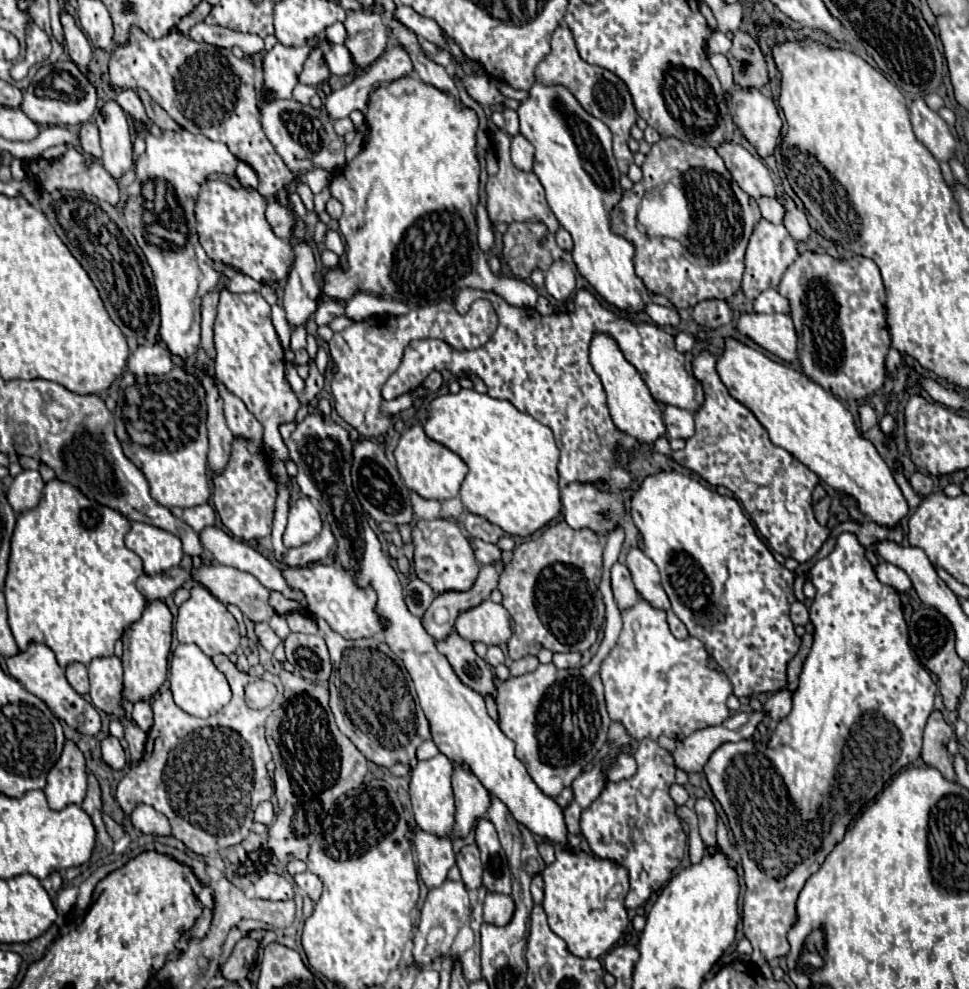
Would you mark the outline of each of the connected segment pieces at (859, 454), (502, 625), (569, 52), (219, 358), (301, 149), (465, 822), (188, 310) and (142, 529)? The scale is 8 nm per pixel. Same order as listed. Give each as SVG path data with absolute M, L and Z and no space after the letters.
M726 337L724 339L724 351L716 361L716 371L720 375L720 381L726 385L728 393L740 401L744 407L748 407L754 417L762 423L762 427L768 431L770 441L788 453L792 453L798 461L802 461L806 467L810 467L824 483L834 487L838 493L846 493L854 499L858 499L858 505L864 515L874 519L880 525L894 527L896 523L902 521L902 517L908 515L908 503L900 491L900 487L894 481L892 471L888 465L882 461L874 445L864 439L854 423L852 413L828 391L824 391L820 385L810 381L802 371L792 369L792 365L778 363L770 357L766 357L762 351L734 339Z
M490 599L462 611L456 617L454 627L460 637L472 643L482 641L486 645L506 645L510 639L510 615L502 605L492 603Z
M564 23L554 31L552 53L538 63L536 79L542 85L562 85L562 87L566 87L590 115L594 115L596 119L600 119L602 123L608 125L608 129L612 133L612 139L614 139L614 155L616 155L616 161L618 161L618 169L620 169L622 175L626 175L630 163L634 161L634 155L628 149L630 129L638 119L638 113L634 109L634 103L632 103L632 97L630 97L630 91L628 91L626 83L618 75L610 73L608 69L586 63L578 55L572 31Z
M226 287L220 289L220 303L218 303L218 315L214 323L214 345L216 345L216 377L234 393L238 395L250 413L264 425L264 447L266 455L270 459L288 461L288 447L284 445L278 427L282 423L294 423L296 413L300 409L300 401L290 389L286 375L284 375L284 351L280 345L280 339L276 335L276 329L270 319L270 305L264 301L260 293L232 293Z
M264 101L260 107L260 115L266 137L294 175L308 173L314 167L334 173L334 169L342 169L346 165L344 139L336 135L334 121L324 107L316 109L298 101Z
M454 765L454 801L456 801L456 823L452 827L452 837L466 837L478 817L490 809L490 793L484 785L462 765Z
M184 129L162 131L160 137L148 133L144 141L146 151L134 161L136 179L124 189L124 221L154 271L162 319L160 337L166 341L170 353L186 359L194 355L200 345L202 297L212 291L222 277L222 273L214 269L214 261L198 243L194 207L200 181L212 173L234 177L238 159L224 143L188 133Z
M136 521L126 535L126 547L144 561L144 571L148 575L158 575L172 567L178 567L184 555L182 543L176 535Z

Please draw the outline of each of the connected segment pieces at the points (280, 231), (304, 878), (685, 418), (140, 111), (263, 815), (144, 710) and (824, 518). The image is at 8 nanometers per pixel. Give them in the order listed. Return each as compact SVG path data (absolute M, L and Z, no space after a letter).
M270 203L266 209L266 221L270 223L272 231L280 239L288 239L294 227L294 217L290 217L290 211L280 203Z
M304 871L304 873L298 873L294 875L294 881L300 889L304 889L308 893L308 897L312 899L312 903L316 903L320 899L320 893L322 893L322 881L312 875L310 871Z
M666 405L664 425L670 439L688 439L694 435L694 415L680 407Z
M122 89L122 91L118 93L116 101L118 101L118 105L122 105L122 109L134 119L136 129L146 129L144 123L148 121L148 117L146 117L144 105L142 105L142 101L140 101L140 97L136 95L134 89Z
M264 801L264 803L258 805L258 809L254 811L254 821L270 827L270 821L274 821L274 809L272 809L270 801Z
M148 701L134 703L132 719L134 719L134 723L136 723L142 731L148 731L148 729L152 727L152 707L150 707L150 703L148 703Z
M827 495L819 502L815 503L813 505L813 512L815 515L816 520L820 525L825 526L828 522L830 513L830 504L831 504L831 498Z

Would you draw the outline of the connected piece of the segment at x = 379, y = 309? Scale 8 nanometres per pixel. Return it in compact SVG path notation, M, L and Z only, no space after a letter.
M356 293L354 299L346 303L346 317L354 321L364 321L374 315L406 315L408 305L396 299L382 299L372 293Z

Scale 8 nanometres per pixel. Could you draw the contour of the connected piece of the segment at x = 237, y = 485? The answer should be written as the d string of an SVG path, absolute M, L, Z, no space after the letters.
M234 439L232 457L226 469L222 471L222 475L214 477L212 501L222 523L230 529L234 537L250 541L270 535L274 519L274 503L276 503L276 483L268 471L266 461L262 461L258 455L252 455L246 449L246 441Z

